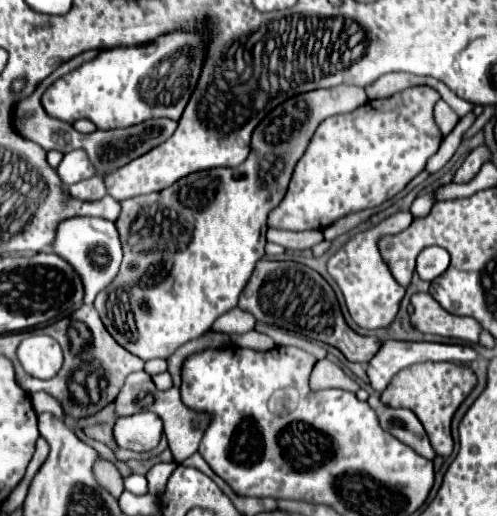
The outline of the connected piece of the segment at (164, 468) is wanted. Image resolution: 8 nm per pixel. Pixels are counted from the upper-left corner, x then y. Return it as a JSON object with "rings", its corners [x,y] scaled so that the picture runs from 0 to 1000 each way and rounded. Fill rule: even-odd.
{"rings":[[[350,893],[342,897],[314,897],[302,913],[298,913],[298,948],[300,955],[322,959],[330,952],[330,940],[338,936],[338,924],[346,921],[346,913],[358,901]]]}

